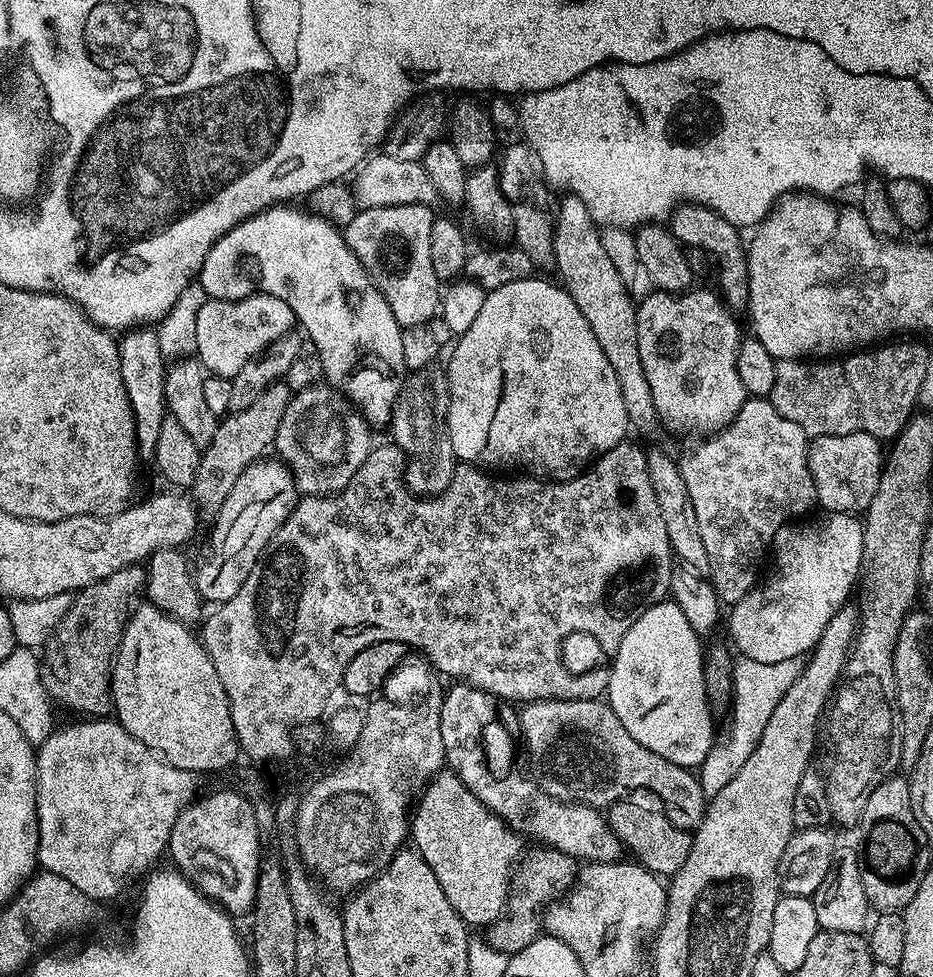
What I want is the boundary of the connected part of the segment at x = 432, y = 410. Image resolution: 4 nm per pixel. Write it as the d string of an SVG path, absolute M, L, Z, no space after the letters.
M433 362L425 368L417 368L409 371L404 376L404 384L400 393L396 395L396 401L392 406L390 415L390 429L392 428L391 443L395 444L404 454L404 479L407 487L417 497L431 498L439 496L442 490L448 488L448 483L453 472L458 467L458 461L452 450L452 443L448 440L448 426L446 413L448 411L448 373L439 363Z

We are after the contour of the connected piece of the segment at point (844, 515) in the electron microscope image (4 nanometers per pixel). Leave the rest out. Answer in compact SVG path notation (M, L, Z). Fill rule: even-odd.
M829 512L820 514L817 520L812 519L789 522L778 530L778 534L772 539L770 563L762 579L737 604L731 605L732 617L728 620L728 628L736 643L735 651L740 651L739 655L745 660L773 664L811 653L818 638L822 638L822 630L826 630L826 622L830 622L830 618L834 618L834 614L838 614L838 610L849 603L851 596L848 595L851 594L856 579L859 576L861 579L860 563L864 545L861 517L851 512Z

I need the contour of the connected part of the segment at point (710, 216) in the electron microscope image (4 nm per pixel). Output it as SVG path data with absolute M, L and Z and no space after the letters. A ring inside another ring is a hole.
M681 202L672 209L671 220L670 231L675 240L680 241L681 245L684 246L704 247L718 262L714 277L716 276L717 282L720 283L718 292L724 303L733 310L739 310L743 304L745 307L749 303L750 297L748 295L748 258L745 241L743 239L740 241L741 229L726 222L726 218L722 218L722 214L718 214L701 204L687 202Z

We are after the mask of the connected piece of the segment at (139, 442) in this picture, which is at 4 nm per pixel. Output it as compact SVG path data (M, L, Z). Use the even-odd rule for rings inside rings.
M136 326L123 333L118 340L118 362L126 398L132 407L132 421L136 425L136 451L141 461L151 461L156 455L158 430L166 419L164 407L164 374L166 366L158 350L156 330L152 326Z

